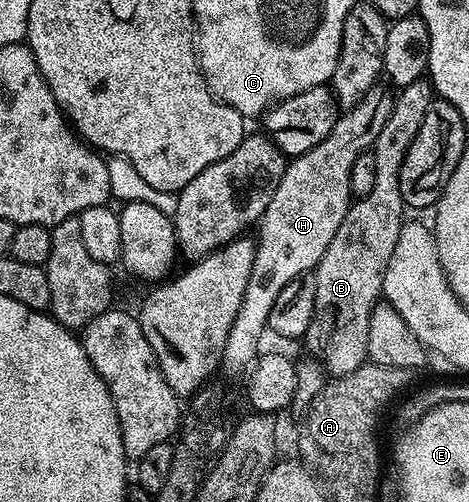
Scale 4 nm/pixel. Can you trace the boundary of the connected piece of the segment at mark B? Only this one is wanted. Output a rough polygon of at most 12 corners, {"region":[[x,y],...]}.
{"region":[[395,92],[374,189],[316,266],[303,342],[329,376],[368,359],[370,317],[406,221],[402,161],[433,98]]}

